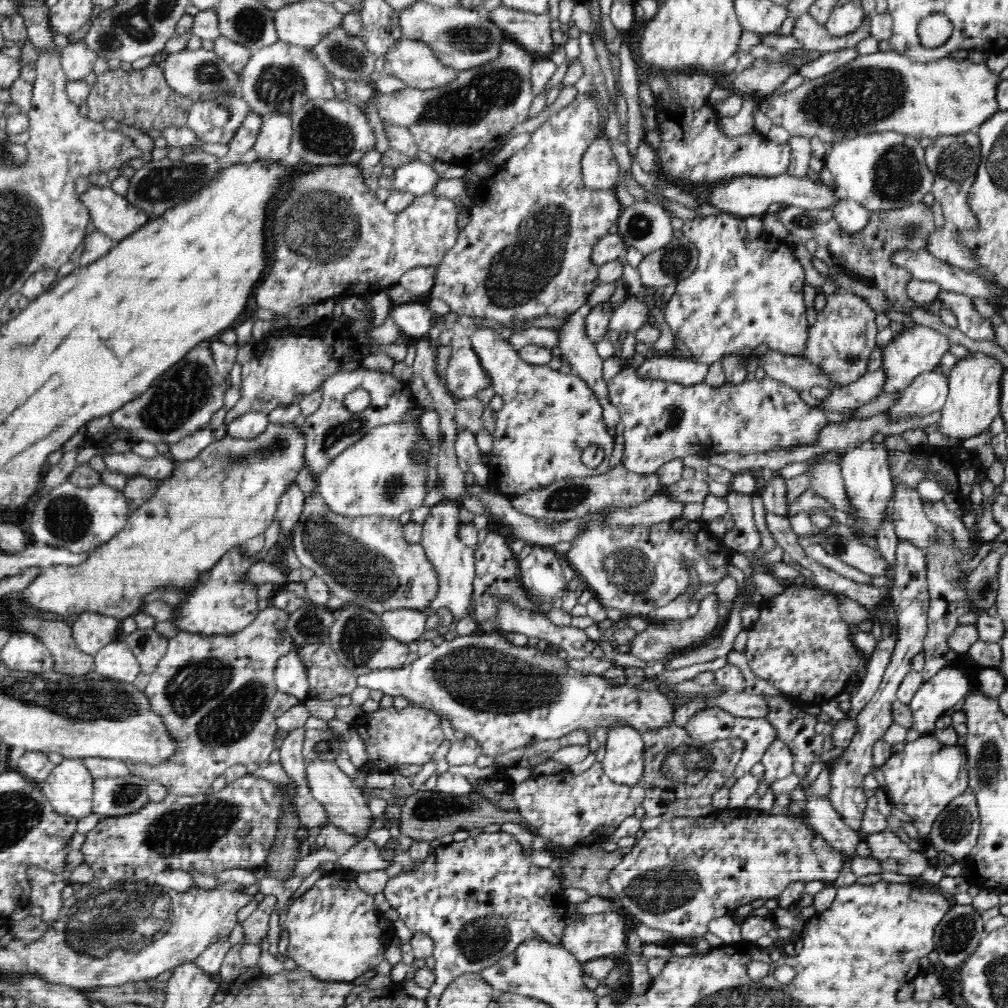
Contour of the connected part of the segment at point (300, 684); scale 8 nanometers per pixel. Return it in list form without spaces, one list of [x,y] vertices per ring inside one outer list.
[[[292,650],[278,659],[275,669],[274,683],[277,691],[290,694],[300,701],[306,700],[310,681],[297,650]]]

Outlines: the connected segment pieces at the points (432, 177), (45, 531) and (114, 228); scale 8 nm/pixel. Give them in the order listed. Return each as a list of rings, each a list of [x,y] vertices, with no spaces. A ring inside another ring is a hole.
[[[418,160],[395,168],[392,172],[392,186],[416,198],[431,194],[440,178],[442,176],[432,166]]]
[[[70,481],[61,482],[47,492],[42,499],[36,502],[34,510],[31,511],[30,532],[34,537],[35,544],[47,545],[54,548],[70,550],[70,552],[88,553],[106,544],[108,540],[116,537],[116,534],[127,525],[131,513],[125,494],[102,482],[92,487],[78,487]]]
[[[91,186],[86,193],[79,195],[79,200],[86,206],[94,226],[116,243],[128,238],[151,220],[144,210],[133,206],[126,197],[105,186]]]

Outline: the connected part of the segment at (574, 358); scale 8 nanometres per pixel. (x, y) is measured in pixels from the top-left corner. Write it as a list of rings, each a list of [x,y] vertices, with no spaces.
[[[586,303],[576,312],[565,316],[565,323],[555,329],[560,337],[558,348],[571,365],[571,373],[586,382],[598,398],[609,399],[607,382],[602,378],[604,360],[586,332],[586,317],[592,307]]]

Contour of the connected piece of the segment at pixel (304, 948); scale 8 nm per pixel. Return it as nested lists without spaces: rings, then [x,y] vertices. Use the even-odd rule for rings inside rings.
[[[348,870],[323,875],[290,905],[284,920],[289,936],[285,954],[296,962],[298,968],[307,970],[321,981],[351,983],[368,970],[374,970],[384,960],[386,949],[394,937],[393,923],[384,922],[384,917],[374,904],[374,895],[360,890],[355,877]]]

